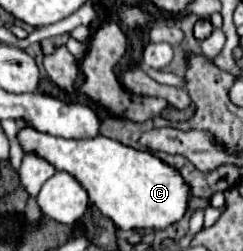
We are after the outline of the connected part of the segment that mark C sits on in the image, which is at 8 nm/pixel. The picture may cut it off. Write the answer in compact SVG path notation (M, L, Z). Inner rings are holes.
M32 127L18 131L18 141L24 151L38 153L58 171L70 173L88 193L90 201L110 215L114 225L126 229L164 229L176 223L186 213L190 189L176 169L162 163L148 151L136 151L108 137L96 139L64 139L40 133Z

